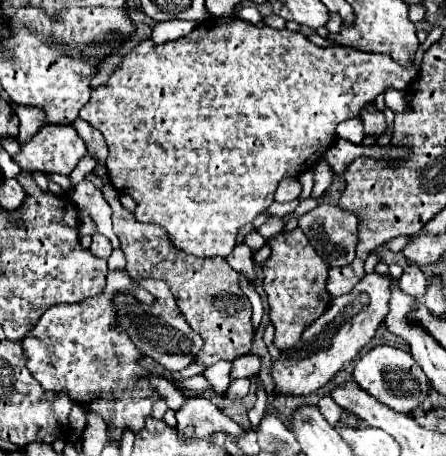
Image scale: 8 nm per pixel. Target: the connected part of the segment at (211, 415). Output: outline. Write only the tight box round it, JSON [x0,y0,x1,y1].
[177,397,245,439]

